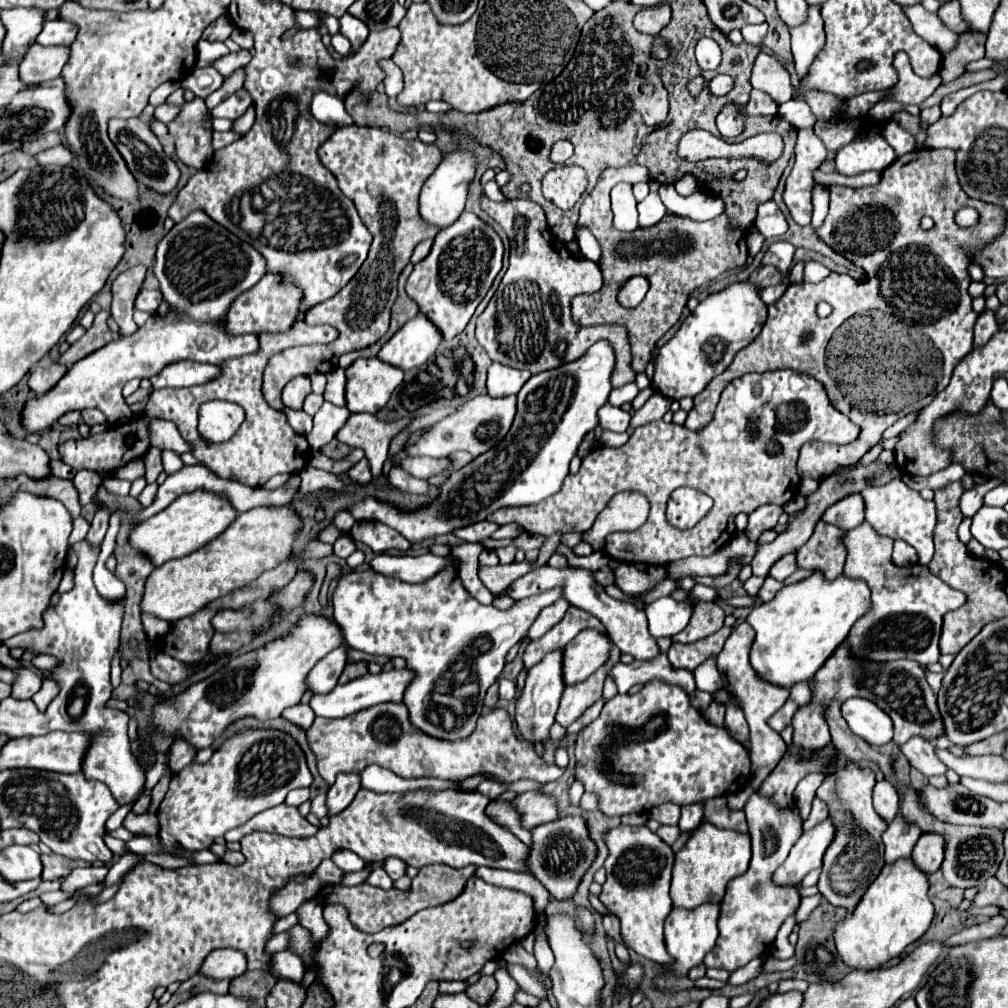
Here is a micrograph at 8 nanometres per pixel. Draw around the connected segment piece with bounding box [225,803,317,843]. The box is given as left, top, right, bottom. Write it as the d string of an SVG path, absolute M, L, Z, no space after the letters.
M283 803L273 809L267 809L265 813L259 813L245 825L231 829L229 833L225 833L225 841L241 841L245 835L255 831L277 833L283 837L313 837L317 833L317 827L313 827L305 817L301 817L297 807L289 807Z

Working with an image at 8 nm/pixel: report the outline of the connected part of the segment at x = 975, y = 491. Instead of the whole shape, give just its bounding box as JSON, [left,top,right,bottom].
[959,476,1003,517]

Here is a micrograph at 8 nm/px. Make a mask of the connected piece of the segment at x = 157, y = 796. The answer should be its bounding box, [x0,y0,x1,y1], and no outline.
[149,771,171,813]

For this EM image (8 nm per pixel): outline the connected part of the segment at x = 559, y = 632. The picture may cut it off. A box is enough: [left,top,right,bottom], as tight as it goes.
[523,607,605,669]

